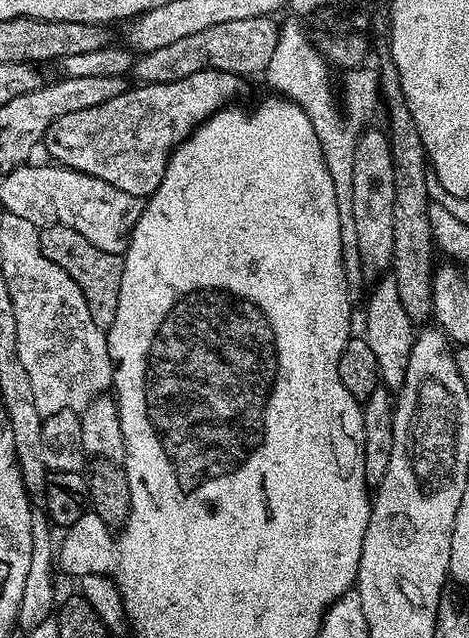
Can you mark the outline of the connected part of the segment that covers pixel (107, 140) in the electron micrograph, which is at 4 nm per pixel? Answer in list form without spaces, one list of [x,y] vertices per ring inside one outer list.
[[[202,71],[192,73],[183,80],[172,80],[170,83],[147,83],[131,86],[120,97],[104,101],[93,109],[80,109],[77,113],[64,113],[46,131],[44,148],[51,155],[55,164],[70,167],[85,175],[108,181],[124,193],[132,193],[136,198],[145,200],[156,193],[160,181],[164,181],[166,160],[174,148],[180,146],[194,130],[208,117],[212,117],[223,107],[233,104],[242,91],[243,76],[232,72]]]

